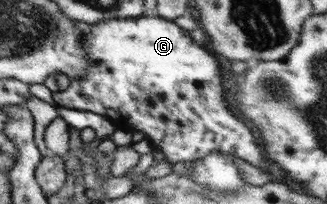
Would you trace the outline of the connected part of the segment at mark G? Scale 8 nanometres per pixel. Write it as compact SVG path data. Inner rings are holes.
M158 16L102 20L91 26L84 38L84 47L90 56L88 75L73 80L64 91L53 92L56 106L102 114L119 129L143 132L153 149L163 153L173 165L178 162L193 163L209 154L221 152L243 159L257 169L269 166L269 158L257 142L255 132L245 124L245 120L237 118L235 110L227 102L219 60L211 50L197 44L188 30Z

